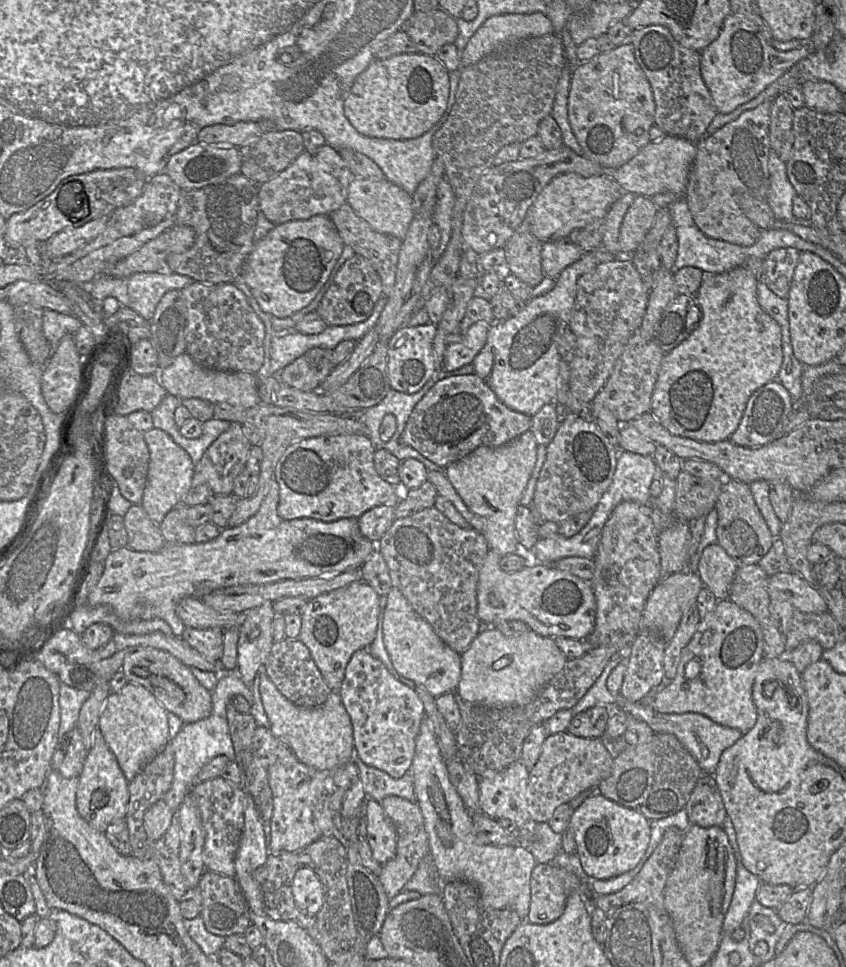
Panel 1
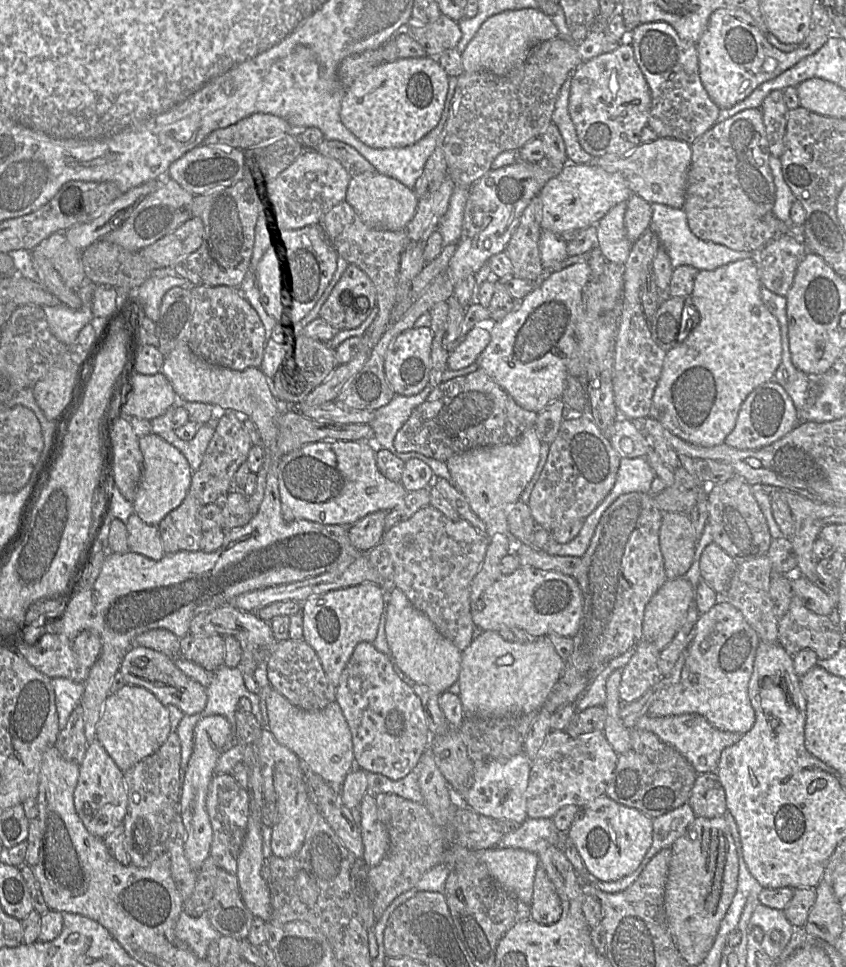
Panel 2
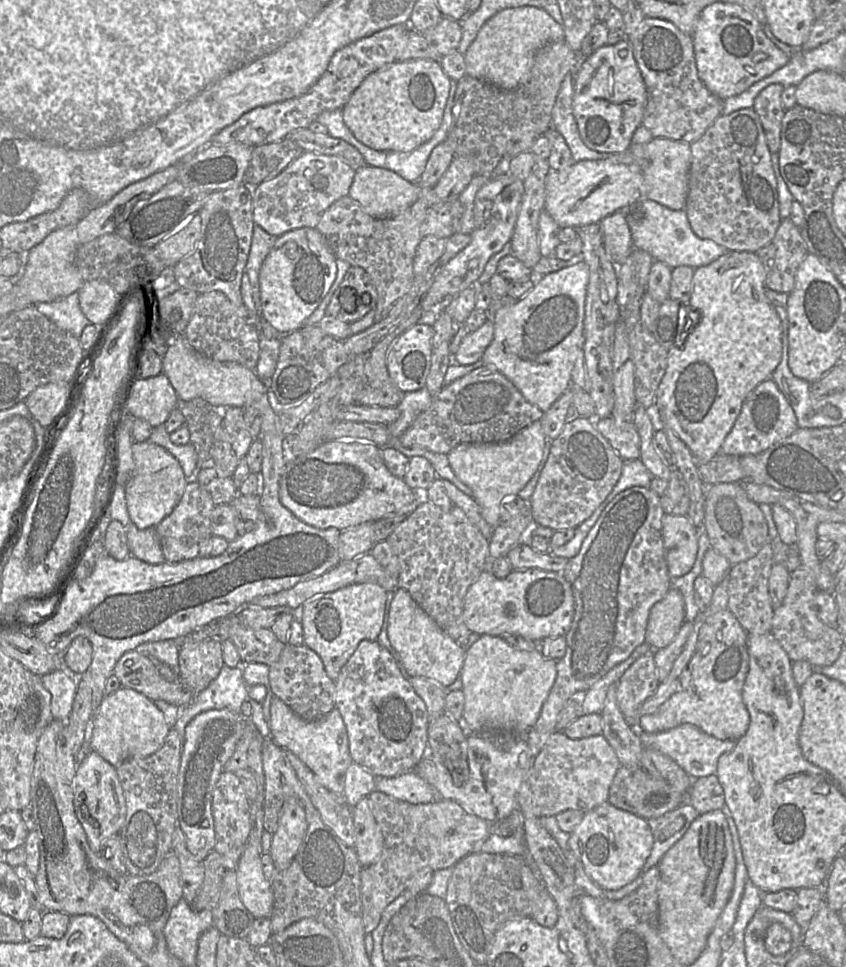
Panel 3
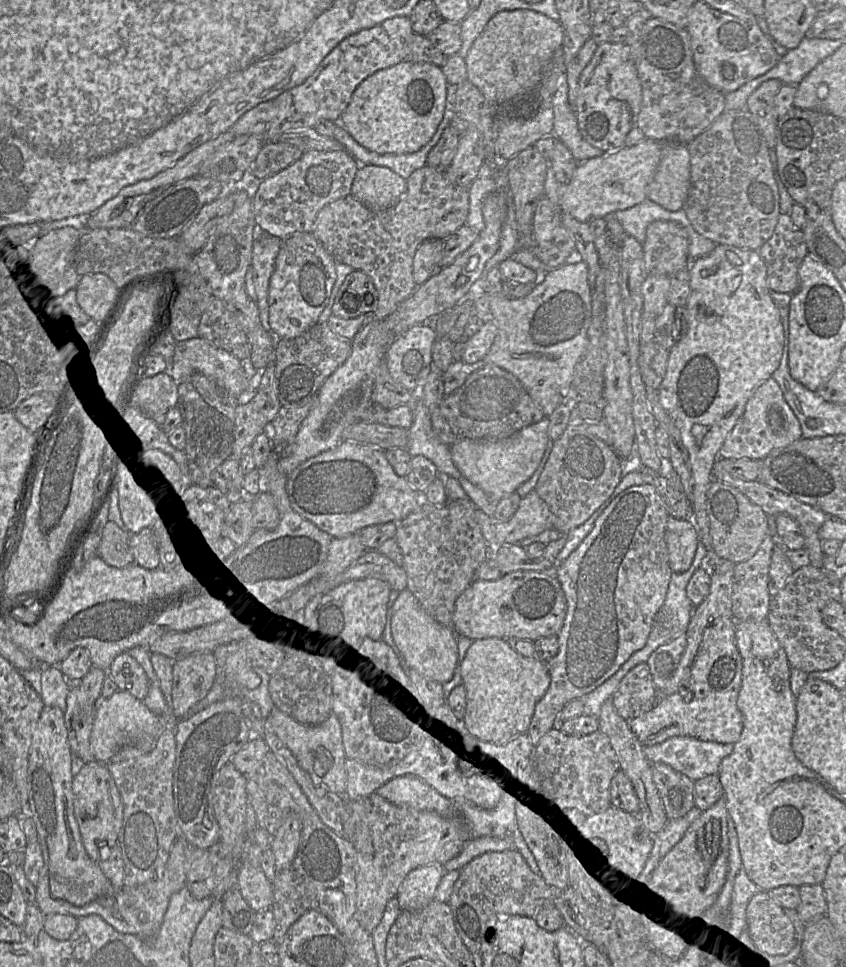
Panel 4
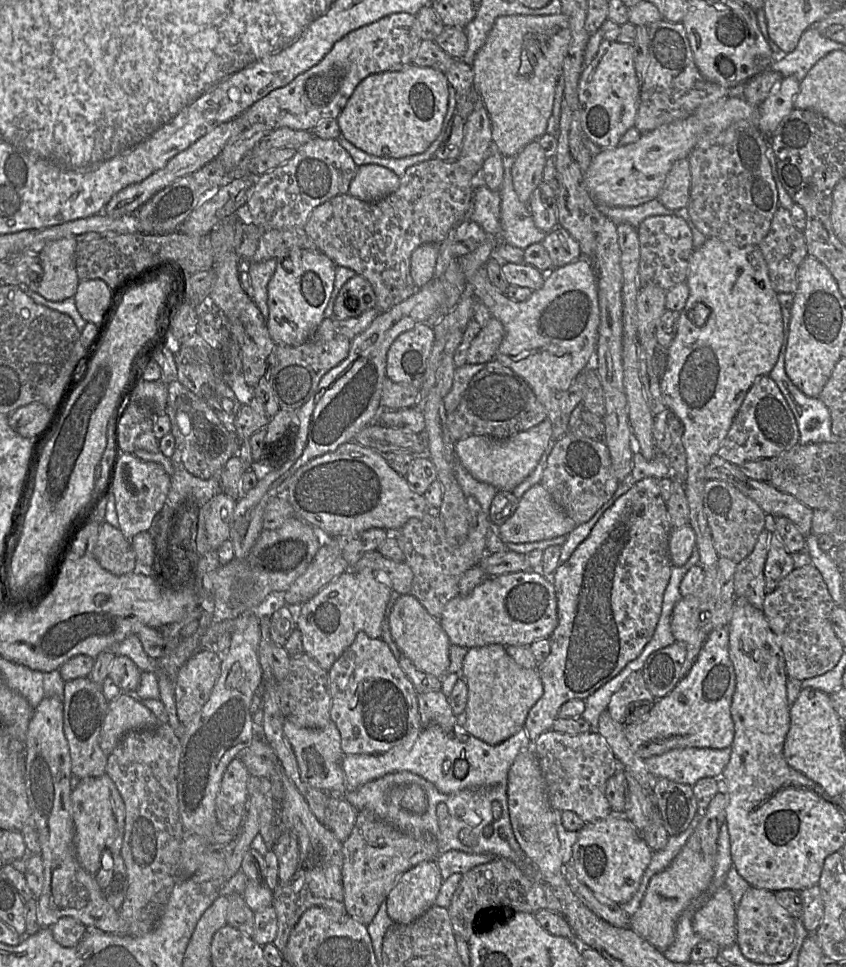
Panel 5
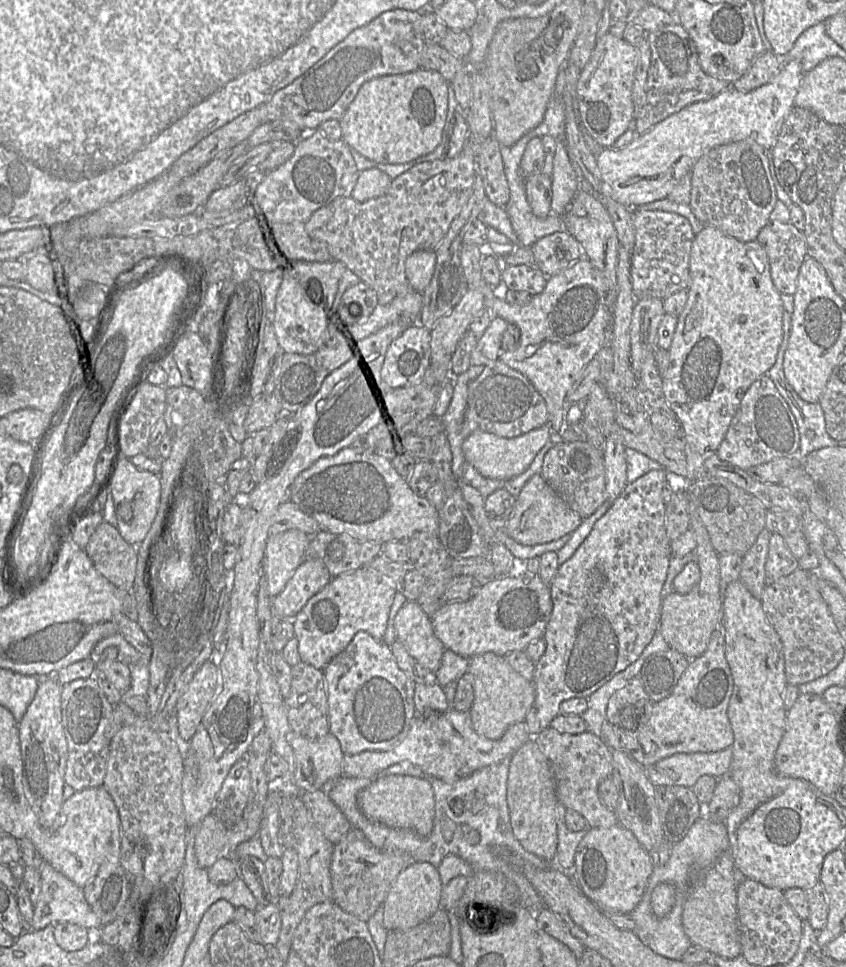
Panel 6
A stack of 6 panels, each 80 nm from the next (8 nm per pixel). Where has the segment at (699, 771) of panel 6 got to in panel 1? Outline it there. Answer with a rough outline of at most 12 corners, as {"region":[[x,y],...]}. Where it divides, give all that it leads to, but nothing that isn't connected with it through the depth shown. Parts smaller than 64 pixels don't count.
{"region":[[627,701],[654,733],[673,734],[703,774],[743,733],[698,713],[667,714]]}

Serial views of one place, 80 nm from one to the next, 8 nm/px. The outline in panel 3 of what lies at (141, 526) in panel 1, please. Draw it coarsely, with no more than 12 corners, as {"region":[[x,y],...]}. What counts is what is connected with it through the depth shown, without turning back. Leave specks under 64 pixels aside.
{"region":[[126,526],[130,554],[165,562],[156,527]]}

